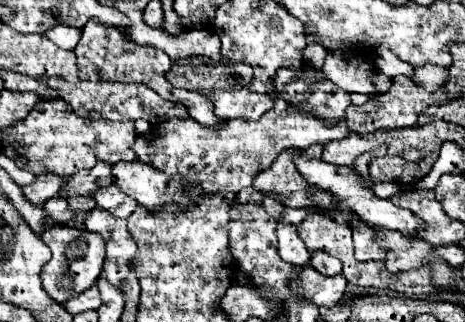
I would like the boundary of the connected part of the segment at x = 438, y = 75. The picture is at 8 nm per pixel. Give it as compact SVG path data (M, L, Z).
M424 66L424 68L416 68L414 74L414 82L418 86L422 86L428 92L436 92L448 78L448 70L446 68L438 68L438 66Z

